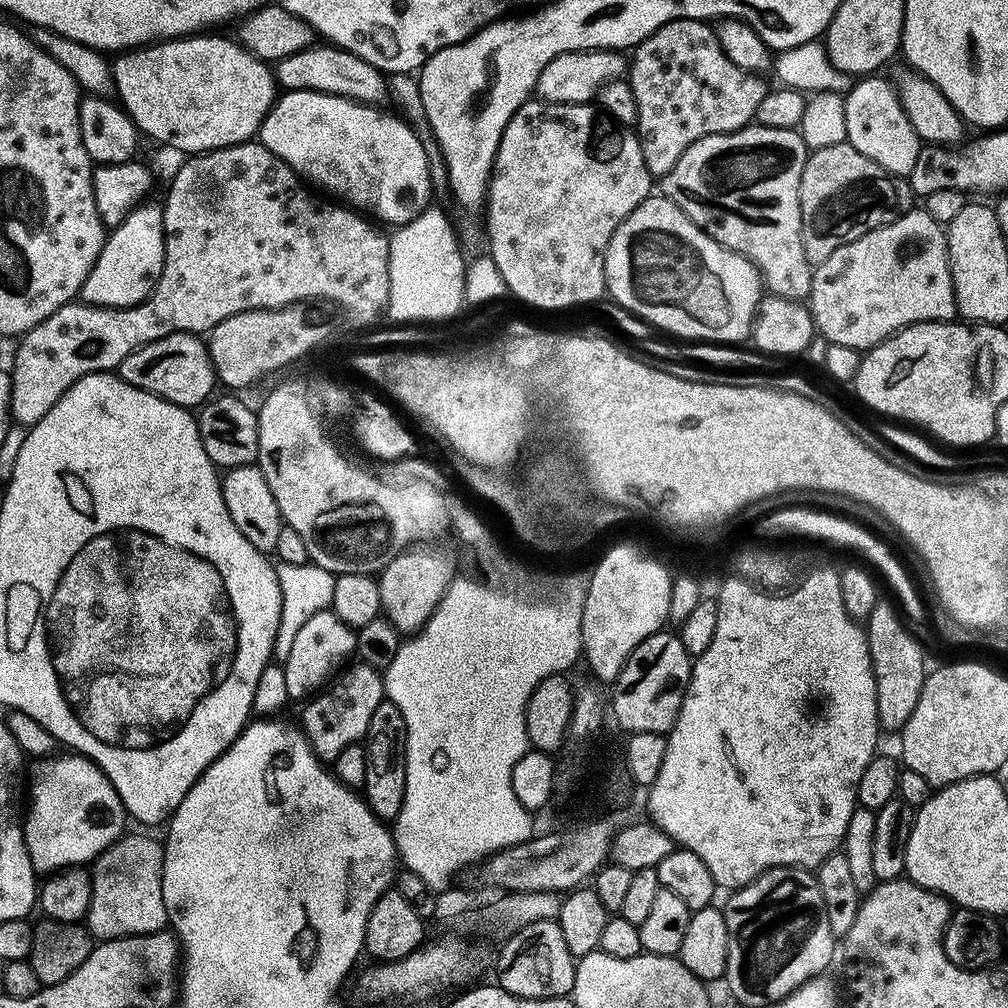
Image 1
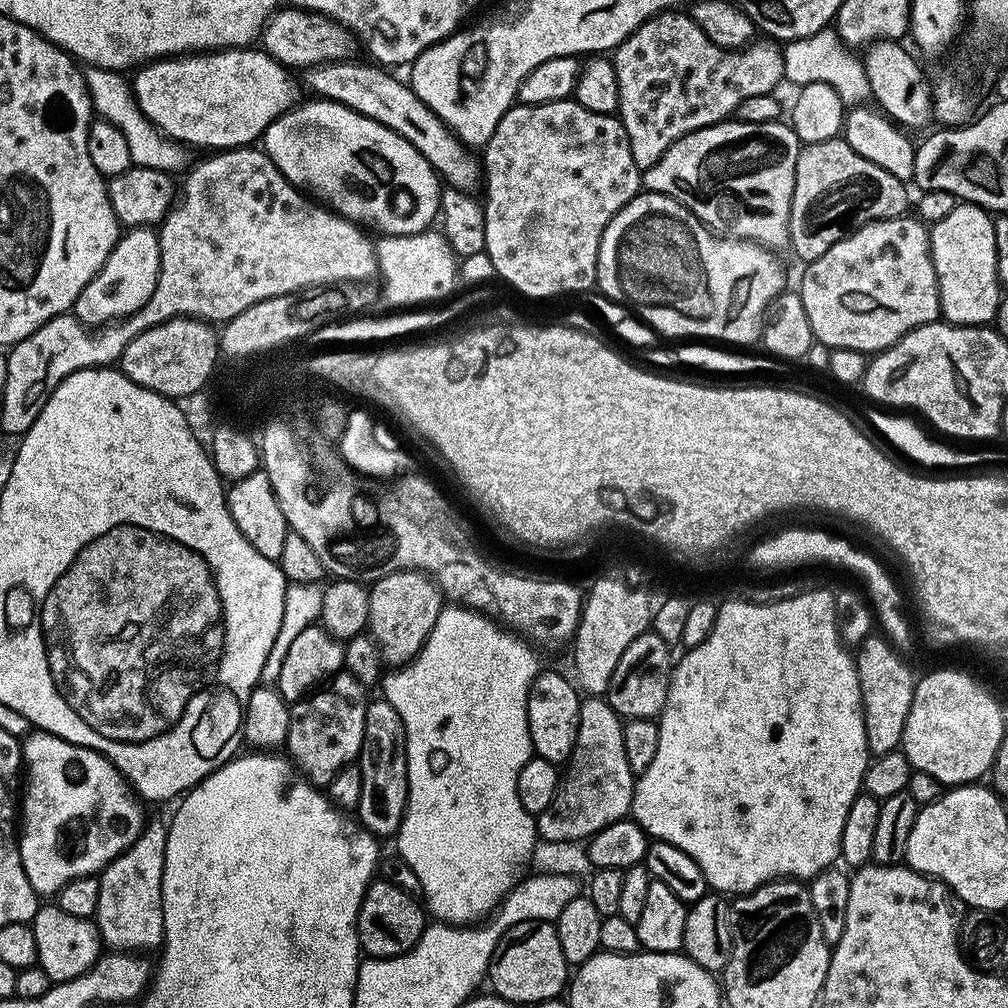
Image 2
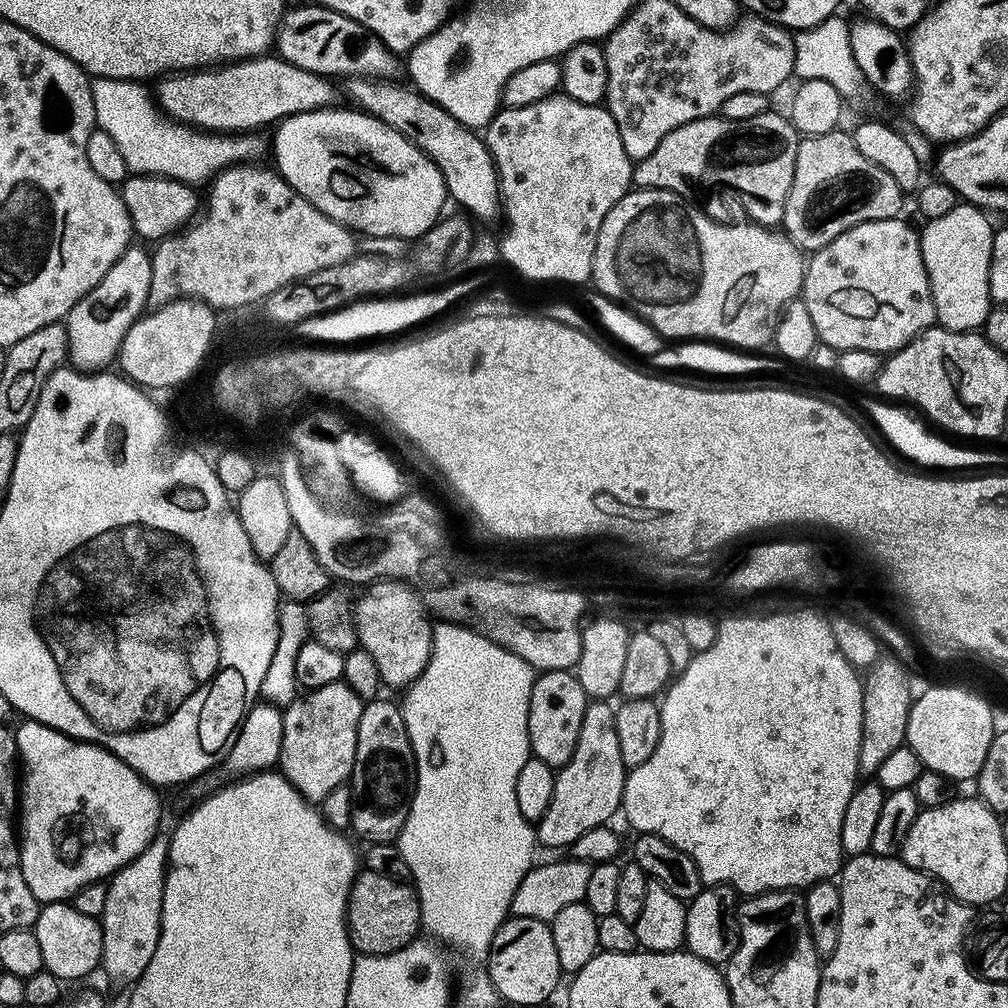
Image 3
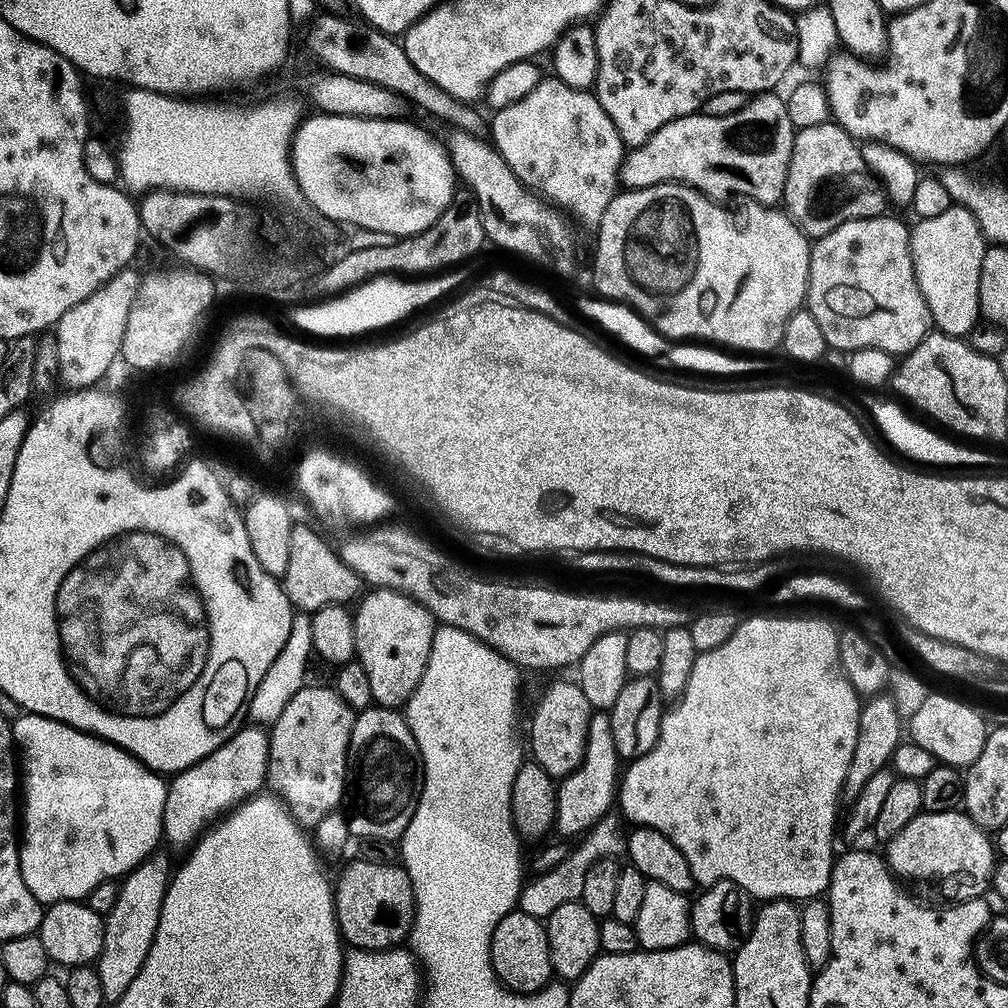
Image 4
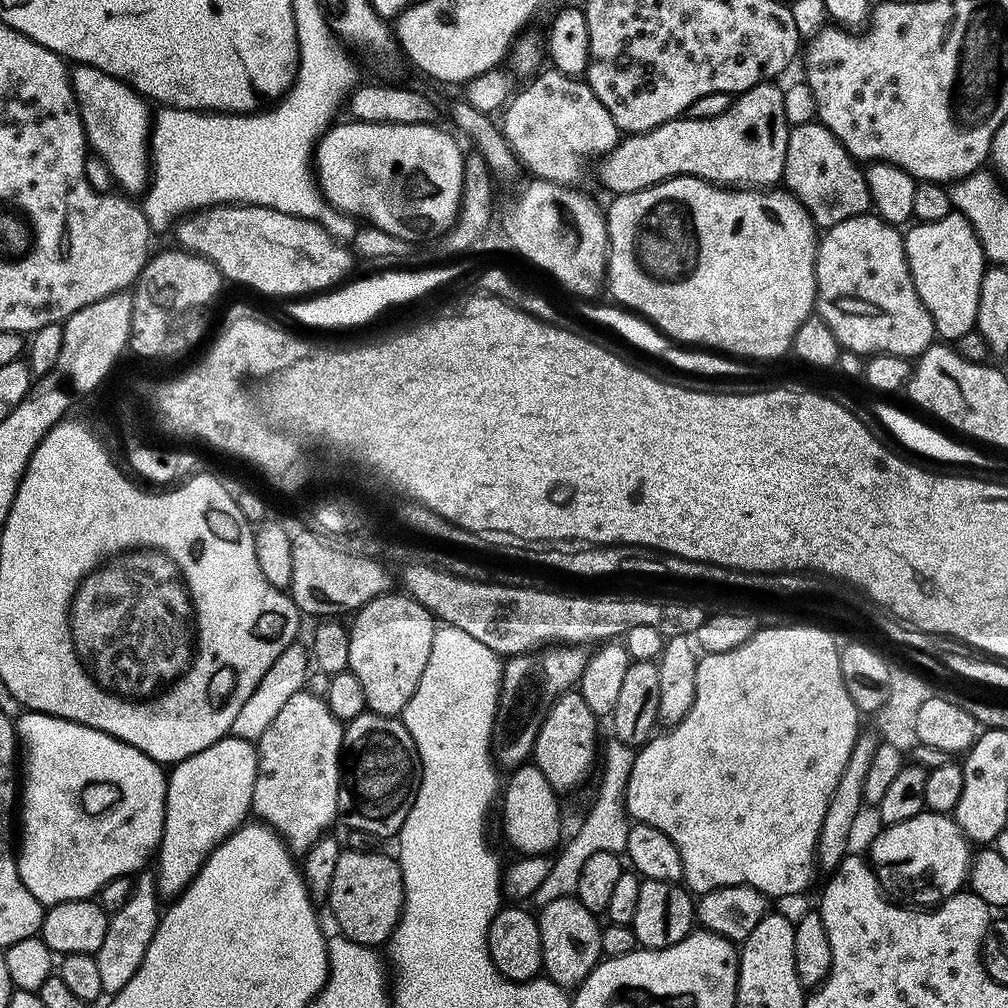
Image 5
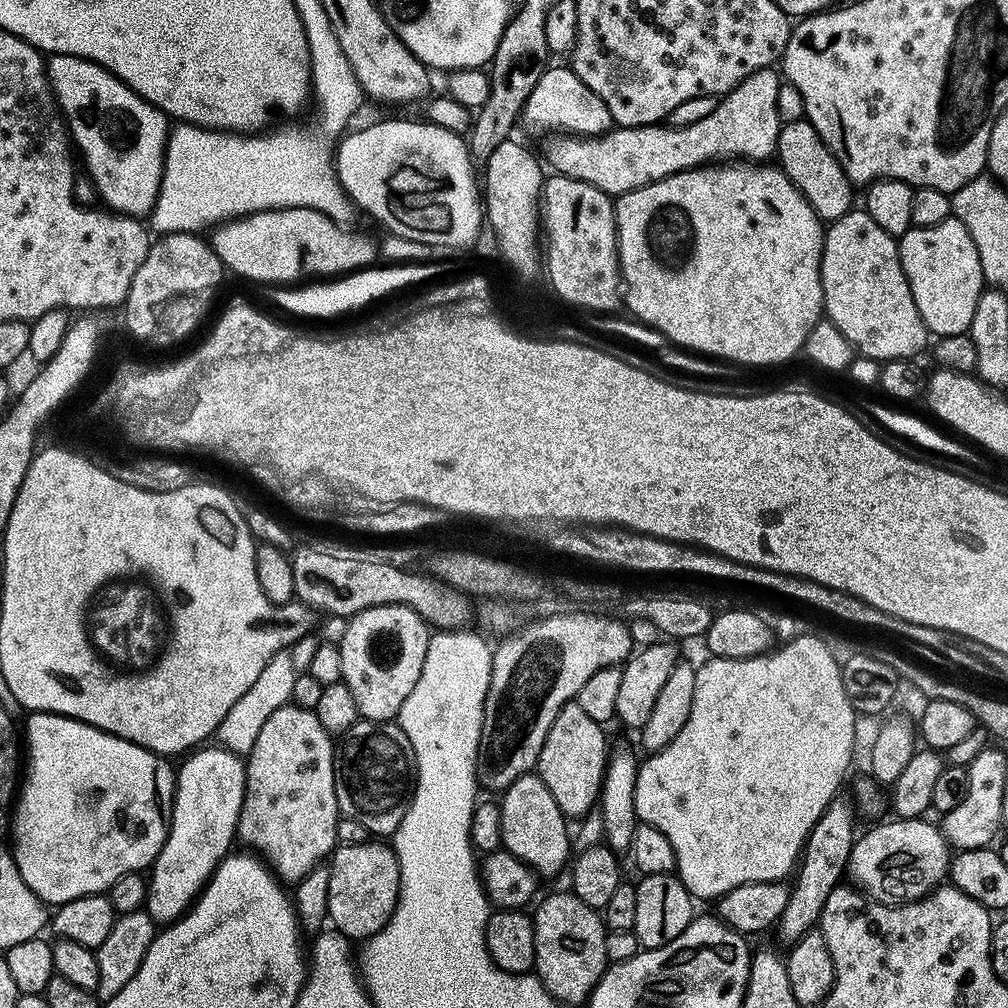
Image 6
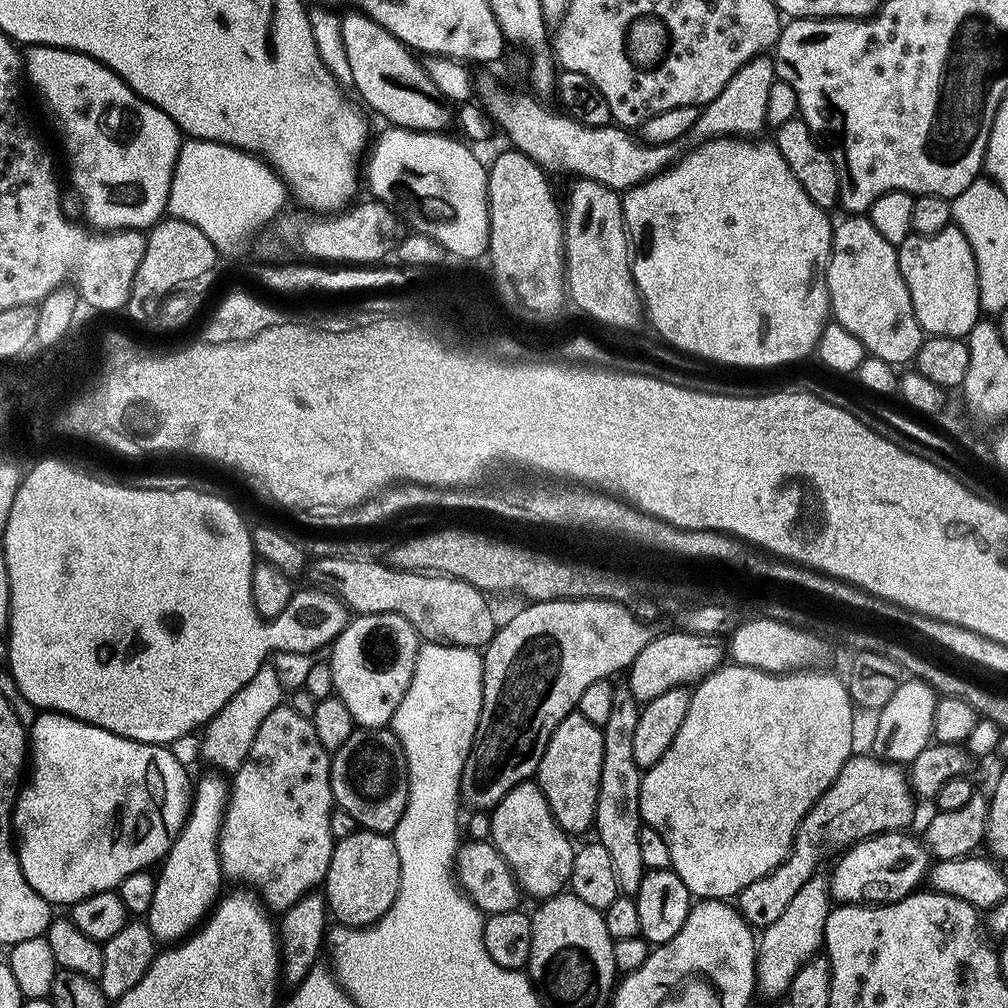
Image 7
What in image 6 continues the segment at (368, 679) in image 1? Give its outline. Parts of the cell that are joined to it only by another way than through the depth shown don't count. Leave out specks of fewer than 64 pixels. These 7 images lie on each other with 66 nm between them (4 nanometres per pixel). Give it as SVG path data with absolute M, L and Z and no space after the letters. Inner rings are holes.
M296 702L284 704L262 725L252 751L246 757L246 790L238 818L239 843L249 844L285 885L294 886L310 870L327 861L337 847L336 828L341 820L336 797L336 758L334 737L322 726L311 707L299 708Z

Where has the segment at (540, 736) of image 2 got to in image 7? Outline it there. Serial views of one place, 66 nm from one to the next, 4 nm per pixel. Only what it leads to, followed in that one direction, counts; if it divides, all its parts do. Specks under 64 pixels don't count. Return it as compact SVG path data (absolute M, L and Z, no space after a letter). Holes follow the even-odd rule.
M574 710L566 718L562 718L562 722L558 722L542 754L535 779L554 814L557 826L569 834L584 832L587 828L589 831L596 823L603 749L604 733L601 725L590 722L590 718L586 718L579 710Z

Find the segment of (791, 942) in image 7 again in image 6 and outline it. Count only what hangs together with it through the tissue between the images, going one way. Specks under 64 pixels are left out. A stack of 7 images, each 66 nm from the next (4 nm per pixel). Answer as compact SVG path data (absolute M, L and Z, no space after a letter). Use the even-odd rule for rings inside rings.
M851 799L849 800L831 800L822 818L818 818L814 830L810 830L807 842L804 843L804 851L798 861L798 871L794 876L796 885L791 885L786 910L782 910L778 921L780 936L788 940L787 942L795 942L802 938L802 934L813 931L814 926L819 925L822 906L826 906L826 898L830 898L830 894L845 879L848 859L858 835L853 819L854 804Z

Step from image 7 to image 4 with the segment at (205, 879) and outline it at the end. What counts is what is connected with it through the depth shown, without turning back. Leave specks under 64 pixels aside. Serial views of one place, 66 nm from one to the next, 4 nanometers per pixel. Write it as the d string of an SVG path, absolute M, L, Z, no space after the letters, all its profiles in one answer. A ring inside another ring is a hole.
M260 726L233 731L218 750L167 781L163 839L187 849L219 817L265 787L268 778L268 732Z

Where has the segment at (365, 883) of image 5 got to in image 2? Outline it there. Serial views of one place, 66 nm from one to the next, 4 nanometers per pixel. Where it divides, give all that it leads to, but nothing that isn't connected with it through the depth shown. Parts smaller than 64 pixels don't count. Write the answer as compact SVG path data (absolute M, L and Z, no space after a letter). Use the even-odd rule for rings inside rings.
M381 878L373 879L369 884L356 919L356 936L360 940L361 949L369 957L400 956L415 946L426 927L426 912L412 900L413 897L403 892L398 885L392 885Z

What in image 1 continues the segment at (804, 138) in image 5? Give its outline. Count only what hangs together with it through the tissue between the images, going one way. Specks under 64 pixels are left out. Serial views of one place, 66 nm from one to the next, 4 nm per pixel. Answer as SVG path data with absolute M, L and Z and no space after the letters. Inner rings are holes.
M847 142L830 146L822 146L816 151L809 151L808 161L802 170L802 186L800 187L800 213L802 214L802 250L806 254L809 264L815 266L826 262L826 258L830 258L830 254L834 254L834 250L838 250L838 246L846 246L846 242L854 242L857 237L858 230L867 230L869 228L881 228L884 224L888 224L891 220L896 220L902 215L901 209L896 209L900 204L900 192L896 189L897 181L885 172L882 166L878 166L878 162L874 162L870 158L866 158L866 154L858 154L858 150L854 150L854 146Z

